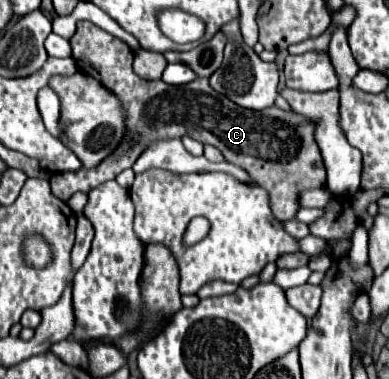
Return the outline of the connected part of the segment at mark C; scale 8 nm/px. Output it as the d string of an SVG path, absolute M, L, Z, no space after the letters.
M77 22L77 32L71 38L71 48L73 48L73 60L77 62L77 66L89 72L93 78L99 78L99 82L111 94L119 98L125 110L125 128L127 130L119 146L105 160L101 160L95 168L53 174L51 192L59 200L67 202L75 192L91 192L99 184L107 180L115 180L117 174L121 174L125 168L131 168L135 164L135 160L141 156L141 152L149 144L159 142L159 140L169 140L169 138L183 138L183 136L189 136L201 144L215 146L225 156L227 162L243 168L249 176L253 176L253 180L269 192L269 206L277 220L293 220L295 212L299 210L297 196L301 190L325 186L325 166L323 166L323 158L319 154L317 142L313 140L313 122L307 120L305 116L295 114L295 112L285 112L277 106L265 108L261 112L241 108L233 104L227 96L221 96L219 92L215 92L209 86L207 78L195 78L193 82L181 84L181 86L169 86L163 80L143 80L133 72L133 50L129 50L129 46L123 40L117 40L115 36L109 36L105 30L97 28L93 22Z

